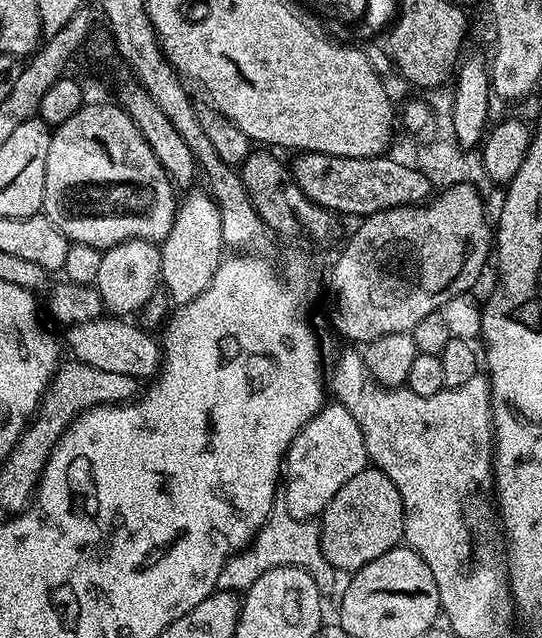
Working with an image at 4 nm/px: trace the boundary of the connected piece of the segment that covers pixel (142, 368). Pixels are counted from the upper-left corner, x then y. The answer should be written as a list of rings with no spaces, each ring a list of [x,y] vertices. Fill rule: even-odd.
[[[105,315],[94,319],[90,323],[78,323],[77,325],[67,326],[68,345],[66,341],[66,349],[68,349],[75,360],[86,363],[90,367],[98,367],[98,371],[115,371],[118,375],[130,375],[137,379],[151,379],[160,371],[162,364],[162,345],[159,340],[156,341],[148,333],[143,333],[133,322],[128,319],[121,319],[115,315]]]

